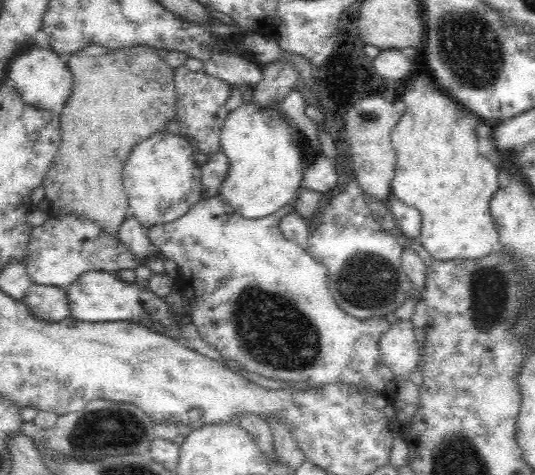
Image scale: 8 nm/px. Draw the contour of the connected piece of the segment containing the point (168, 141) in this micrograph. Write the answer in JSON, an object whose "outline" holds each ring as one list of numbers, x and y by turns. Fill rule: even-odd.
{"outline":[[162,131,151,135,142,143,137,143,131,149,130,159,123,169,123,186,129,199,128,215,134,216,145,229,180,219,180,216,186,215,201,198,200,173,201,165,194,159,193,142,182,135]]}

